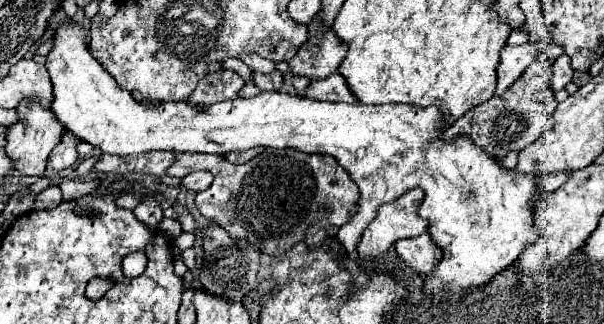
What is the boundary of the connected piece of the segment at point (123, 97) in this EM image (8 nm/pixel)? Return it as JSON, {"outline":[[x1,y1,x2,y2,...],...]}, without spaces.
{"outline":[[67,19,55,29,53,49,47,55,45,63,47,73,53,81,53,111,57,119,69,129,73,135,83,141,99,147,109,155,137,155,157,149,171,149,179,153,217,153,225,155,229,151,251,149,257,145,285,149,293,147,303,153,323,153,333,155,341,167,351,175,351,179,361,189,361,201,357,215,345,223,337,239,345,245,349,255,355,253,355,247,361,241,363,231,373,221,377,207,395,201,403,193,421,187,425,191,421,215,429,221,429,235,433,243,443,251,441,263,433,269,433,273,425,279,425,293,433,297,433,301,457,301,463,293,477,285,485,285,493,275,509,267,529,245,533,245,539,237,535,227,535,209,533,209,533,193,539,183,539,175,535,173,519,173,515,169,505,169,497,159,493,159,483,147,475,145,469,135,457,135,457,139,443,139,445,115,437,107,415,107,415,105,349,105,349,103,327,103,315,101,299,95,285,95,277,91,259,93,251,99,235,99,221,101,209,107,195,107,181,103,161,103,157,107,147,107,137,103,129,91,121,89,117,81,101,67,101,63,91,55,89,45,85,41,85,29,81,23]]}

